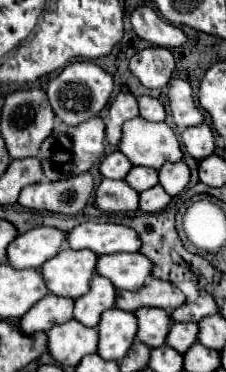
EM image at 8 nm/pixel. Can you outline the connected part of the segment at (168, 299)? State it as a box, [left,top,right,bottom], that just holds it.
[115,278,187,312]

